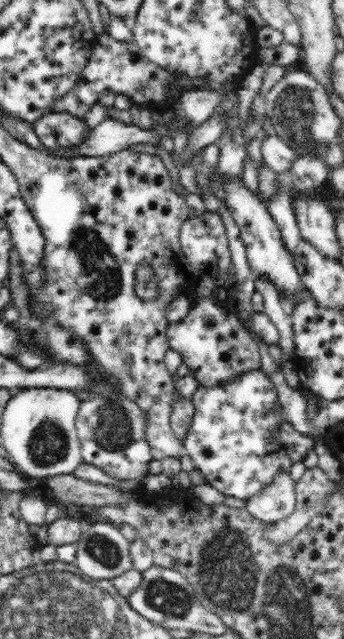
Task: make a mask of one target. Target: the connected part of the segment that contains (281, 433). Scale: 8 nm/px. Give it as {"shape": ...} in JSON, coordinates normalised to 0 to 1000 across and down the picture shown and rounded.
{"shape":[[[715,581],[703,587],[674,593],[669,598],[651,598],[651,603],[628,603],[628,606],[576,606],[576,612],[558,618],[558,632],[564,632],[564,654],[558,654],[558,665],[552,665],[552,678],[541,678],[535,684],[532,704],[541,712],[552,714],[552,718],[564,723],[567,734],[578,734],[581,740],[593,745],[596,756],[616,759],[622,765],[634,765],[640,772],[651,776],[669,776],[669,779],[698,781],[698,782],[727,782],[738,779],[753,768],[762,768],[773,759],[785,759],[797,753],[802,743],[820,740],[820,737],[843,737],[843,731],[866,721],[884,718],[884,712],[895,709],[895,704],[913,701],[916,692],[895,682],[866,678],[860,671],[846,665],[834,656],[826,656],[817,649],[817,634],[808,626],[808,615],[797,599],[779,593],[767,585],[767,581]]]}

